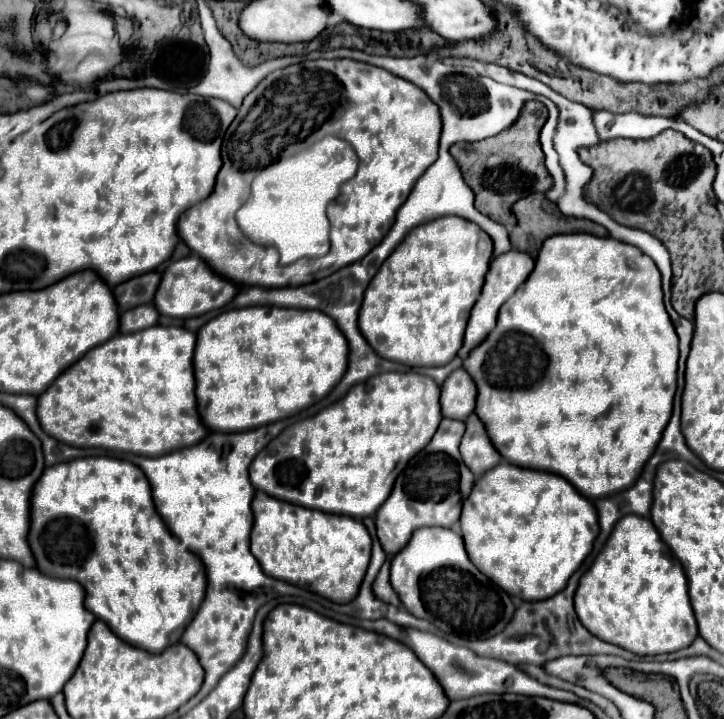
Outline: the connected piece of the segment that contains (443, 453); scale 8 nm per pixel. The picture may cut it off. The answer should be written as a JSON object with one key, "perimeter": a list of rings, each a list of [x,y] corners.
{"perimeter":[[[442,420],[432,440],[410,460],[406,470],[396,478],[394,490],[388,500],[378,508],[376,534],[388,554],[400,552],[408,544],[412,532],[422,526],[452,528],[460,520],[462,502],[470,496],[474,476],[468,472],[460,456],[460,440],[464,436],[464,422]]]}

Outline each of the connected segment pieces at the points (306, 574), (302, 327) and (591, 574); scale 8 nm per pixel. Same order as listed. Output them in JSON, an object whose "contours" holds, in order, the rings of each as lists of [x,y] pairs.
{"contours":[[[[256,492],[252,500],[254,526],[250,550],[262,570],[278,580],[296,584],[334,602],[350,602],[370,564],[370,534],[362,522],[350,516],[326,514]]],[[[250,306],[250,308],[240,308],[240,310],[228,310],[204,324],[198,330],[198,340],[196,340],[196,352],[194,352],[194,376],[196,376],[196,398],[198,398],[198,412],[202,422],[214,430],[214,432],[244,432],[242,428],[258,428],[288,416],[294,416],[302,412],[304,408],[320,402],[330,394],[330,390],[340,382],[340,376],[344,376],[344,368],[348,368],[348,340],[346,336],[324,316],[324,312],[316,310],[294,310],[294,308],[278,308],[278,306]]],[[[636,514],[624,516],[612,530],[606,546],[580,580],[574,608],[580,622],[594,636],[638,656],[678,652],[698,636],[682,564],[660,540],[656,526]]]]}

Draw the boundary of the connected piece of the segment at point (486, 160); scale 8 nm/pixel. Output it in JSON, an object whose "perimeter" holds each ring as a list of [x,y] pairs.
{"perimeter":[[[530,100],[526,102],[518,122],[498,136],[474,144],[458,142],[452,146],[452,156],[464,172],[464,180],[476,194],[476,208],[506,226],[508,232],[512,232],[518,222],[512,214],[512,204],[532,192],[548,192],[552,188],[552,178],[544,166],[544,152],[540,148],[540,130],[546,120],[546,106],[538,100]]]}

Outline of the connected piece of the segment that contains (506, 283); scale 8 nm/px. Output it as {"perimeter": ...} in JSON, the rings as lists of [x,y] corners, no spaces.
{"perimeter":[[[514,250],[514,252],[506,252],[506,254],[502,254],[502,256],[498,256],[498,258],[492,260],[490,272],[488,272],[484,288],[482,288],[482,294],[476,300],[476,304],[472,308],[472,314],[470,314],[466,336],[464,336],[464,344],[458,350],[458,356],[462,360],[468,358],[468,352],[472,352],[472,348],[476,348],[476,344],[484,342],[484,336],[488,336],[488,332],[492,332],[492,328],[496,326],[496,316],[498,316],[500,306],[526,282],[526,278],[530,276],[530,272],[532,272],[532,256],[526,254],[526,252]]]}

